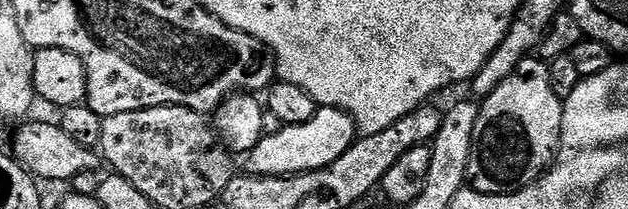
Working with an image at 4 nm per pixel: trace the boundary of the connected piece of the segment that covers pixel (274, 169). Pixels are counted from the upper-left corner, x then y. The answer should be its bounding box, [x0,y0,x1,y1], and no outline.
[246,107,357,175]

